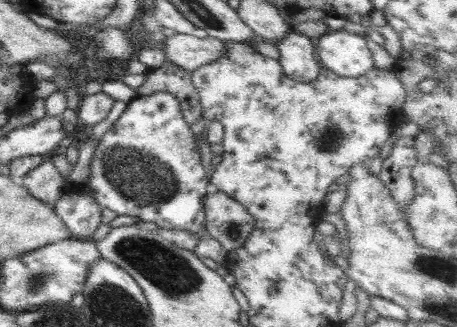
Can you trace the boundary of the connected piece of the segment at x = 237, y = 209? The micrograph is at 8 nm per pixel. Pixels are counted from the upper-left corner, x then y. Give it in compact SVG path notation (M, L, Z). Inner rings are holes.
M211 189L204 198L205 229L223 250L241 248L255 228L255 219L239 202L225 193Z

